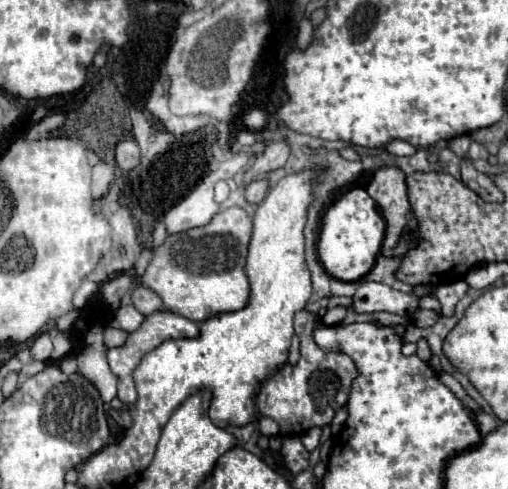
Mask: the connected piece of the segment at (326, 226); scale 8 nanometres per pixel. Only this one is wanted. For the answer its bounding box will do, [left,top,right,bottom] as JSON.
[317,187,385,281]

